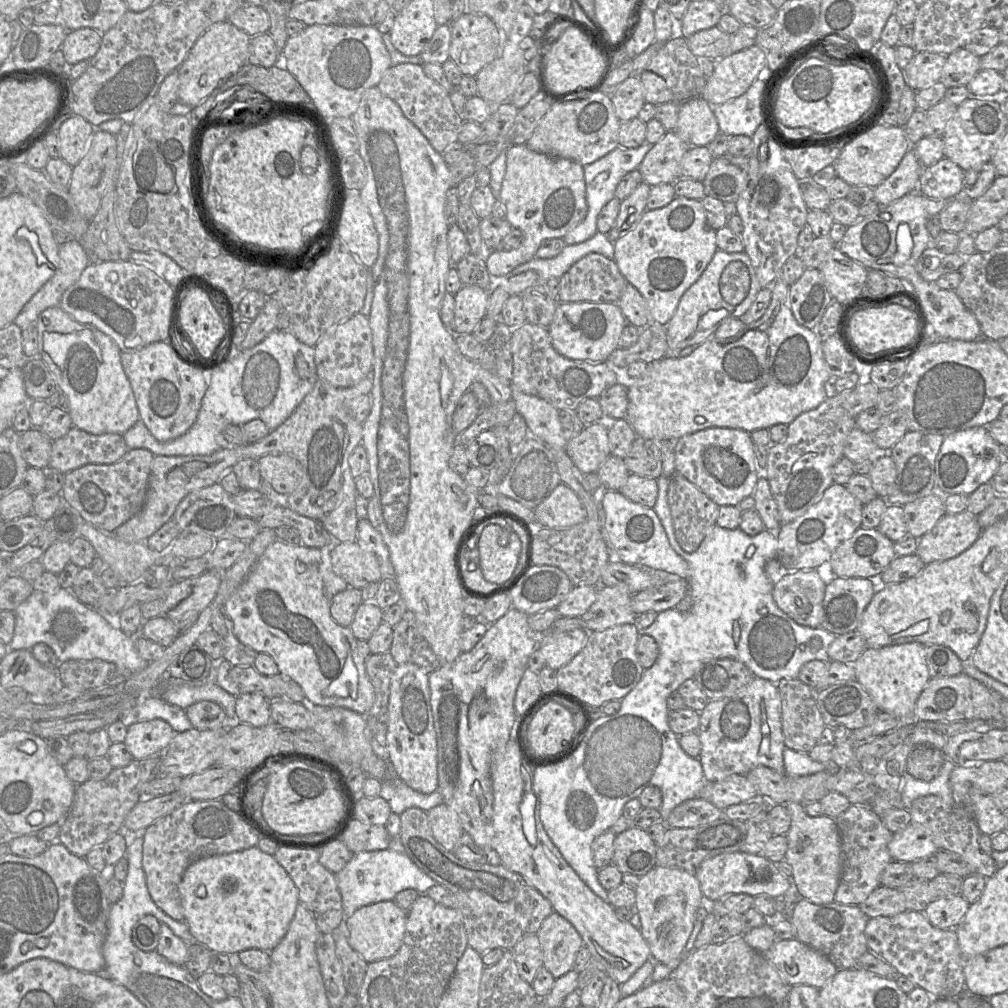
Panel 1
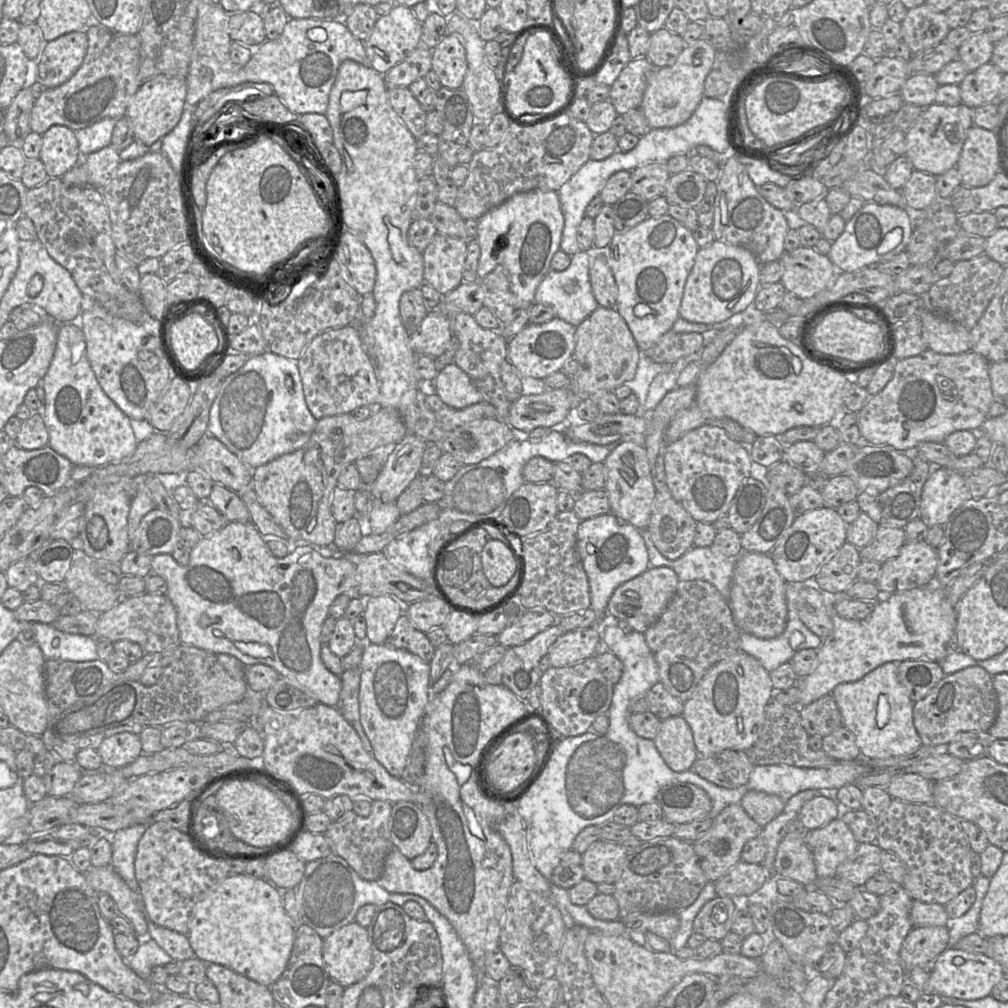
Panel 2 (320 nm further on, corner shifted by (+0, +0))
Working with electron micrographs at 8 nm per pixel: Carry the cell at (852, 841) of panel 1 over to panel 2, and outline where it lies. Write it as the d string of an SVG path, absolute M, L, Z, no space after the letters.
M840 818L823 827L807 830L804 841L812 853L818 877L835 877L837 867L858 848L858 841Z

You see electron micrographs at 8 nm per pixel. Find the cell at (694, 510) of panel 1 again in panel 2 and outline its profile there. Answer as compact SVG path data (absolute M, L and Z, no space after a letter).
M668 487L656 490L648 530L655 547L670 560L677 560L694 546L697 521L672 496Z

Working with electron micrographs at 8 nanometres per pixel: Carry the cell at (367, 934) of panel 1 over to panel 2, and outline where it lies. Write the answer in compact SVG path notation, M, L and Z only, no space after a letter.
M354 921L334 931L323 940L322 956L331 980L342 987L364 979L373 966L367 928Z

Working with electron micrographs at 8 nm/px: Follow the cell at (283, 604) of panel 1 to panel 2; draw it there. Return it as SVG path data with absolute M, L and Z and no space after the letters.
M249 521L228 522L220 530L205 535L191 549L190 559L187 565L178 564L171 554L157 554L152 557L151 574L162 577L167 583L166 596L170 599L177 612L177 626L179 630L180 643L188 646L194 646L205 651L218 655L220 653L234 656L245 666L254 664L265 664L274 668L281 678L290 681L294 686L301 689L317 702L330 707L336 707L338 704L342 683L340 676L330 672L323 664L320 652L322 643L320 634L325 619L329 616L329 608L333 601L343 593L353 593L357 587L356 559L350 554L341 554L339 552L330 552L331 548L314 548L309 545L293 545L290 552L283 558L273 556L266 544L266 539L259 533L255 525Z

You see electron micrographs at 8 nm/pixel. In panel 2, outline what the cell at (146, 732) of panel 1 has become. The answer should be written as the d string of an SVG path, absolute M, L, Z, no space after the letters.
M121 732L106 737L97 752L101 756L104 768L119 769L131 764L142 754L139 734Z

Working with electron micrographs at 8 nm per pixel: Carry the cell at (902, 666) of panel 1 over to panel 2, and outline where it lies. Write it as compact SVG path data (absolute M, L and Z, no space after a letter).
M886 662L857 681L838 684L831 693L841 713L843 725L855 735L856 745L863 759L884 759L911 754L923 745L913 723L914 702L898 679L898 663Z

